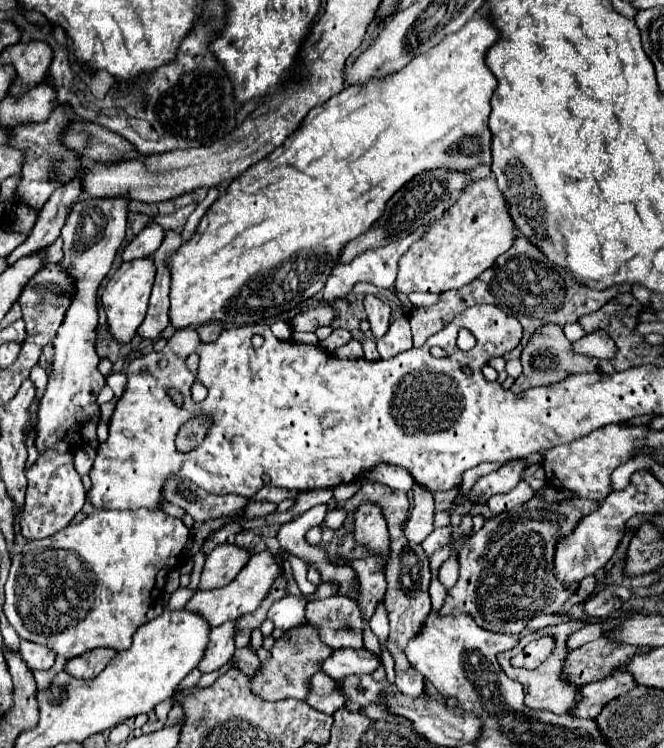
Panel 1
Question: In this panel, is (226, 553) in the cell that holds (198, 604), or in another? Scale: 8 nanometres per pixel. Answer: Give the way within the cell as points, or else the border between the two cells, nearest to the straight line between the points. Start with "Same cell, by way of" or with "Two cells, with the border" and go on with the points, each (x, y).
Two cells, with the border (198, 591), (216, 590), (230, 584), (243, 569), (243, 566), (247, 564), (250, 556)

